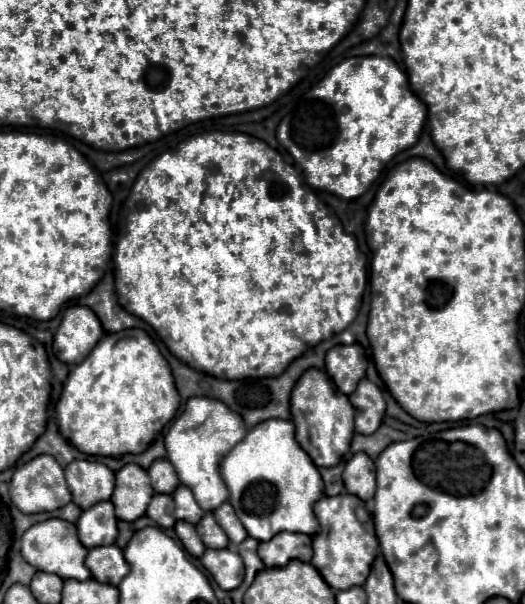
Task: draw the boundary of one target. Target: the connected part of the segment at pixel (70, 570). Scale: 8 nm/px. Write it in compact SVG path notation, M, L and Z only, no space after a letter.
M50 518L50 520L38 522L32 528L28 528L22 536L22 556L24 556L24 560L28 564L36 566L38 570L58 574L64 580L66 578L76 578L76 580L88 580L90 578L90 570L84 564L86 554L88 554L88 550L78 540L76 526L72 522L66 522L66 520L60 520L60 518Z

